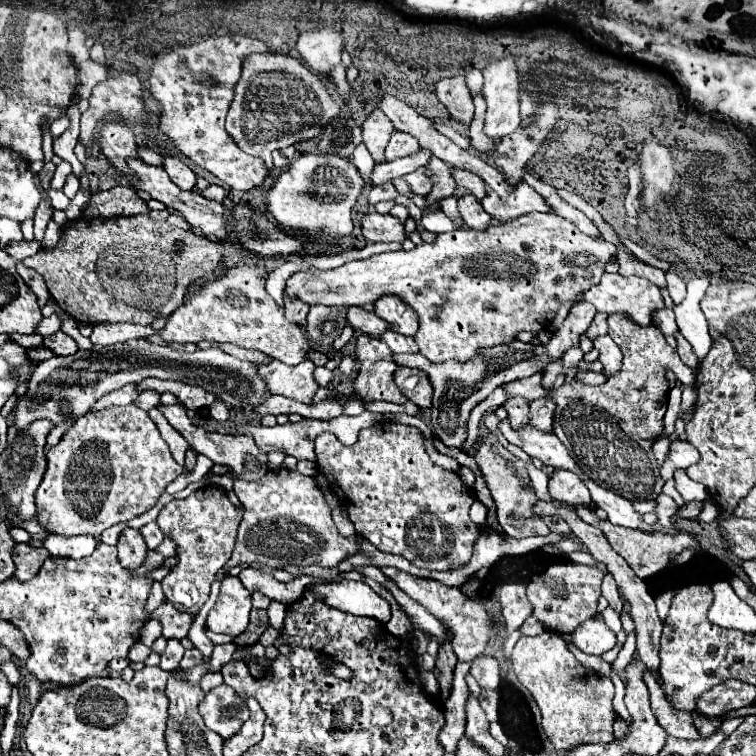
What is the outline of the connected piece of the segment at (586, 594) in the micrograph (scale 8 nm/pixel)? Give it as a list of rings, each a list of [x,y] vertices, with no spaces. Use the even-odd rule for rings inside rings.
[[[556,563],[528,583],[528,601],[534,607],[534,617],[544,623],[544,629],[560,635],[572,633],[580,623],[598,613],[600,583],[604,573],[598,567],[578,563]]]

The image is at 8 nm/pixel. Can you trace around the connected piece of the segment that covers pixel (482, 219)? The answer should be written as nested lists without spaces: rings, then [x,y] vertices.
[[[474,195],[458,197],[458,211],[460,211],[466,227],[476,229],[476,231],[484,231],[490,227],[492,217],[486,215],[486,211],[482,209],[482,205],[476,201]]]

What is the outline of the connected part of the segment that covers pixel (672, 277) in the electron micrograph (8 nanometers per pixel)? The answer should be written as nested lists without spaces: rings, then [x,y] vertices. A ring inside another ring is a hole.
[[[668,271],[666,273],[666,281],[668,281],[668,293],[672,297],[674,303],[680,303],[686,297],[686,283],[682,277],[678,277],[676,273]]]

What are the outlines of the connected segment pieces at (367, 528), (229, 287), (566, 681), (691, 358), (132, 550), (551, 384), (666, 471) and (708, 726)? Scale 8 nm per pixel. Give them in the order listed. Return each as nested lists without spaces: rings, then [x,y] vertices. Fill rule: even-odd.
[[[380,421],[362,429],[358,441],[350,447],[326,431],[316,437],[316,465],[338,495],[340,505],[344,505],[356,533],[380,551],[402,555],[412,565],[430,571],[450,571],[464,567],[470,561],[474,543],[480,535],[480,527],[468,515],[474,501],[472,489],[458,477],[458,473],[446,471],[430,459],[418,427]]]
[[[254,259],[240,261],[236,267],[228,269],[224,277],[220,277],[216,281],[202,283],[200,289],[190,299],[186,299],[186,303],[180,305],[166,319],[166,325],[158,331],[158,335],[164,341],[168,341],[168,343],[172,343],[172,341],[192,341],[192,343],[198,343],[198,341],[218,341],[218,343],[234,343],[238,347],[258,349],[258,351],[262,351],[262,353],[266,353],[266,355],[270,355],[274,359],[280,359],[286,365],[296,365],[296,363],[304,361],[306,359],[306,351],[312,347],[308,343],[306,331],[302,327],[286,321],[284,309],[278,307],[276,301],[264,289],[266,275],[268,275],[268,269],[262,263],[258,263]]]
[[[542,631],[534,637],[520,637],[512,653],[512,669],[536,699],[542,711],[542,727],[558,751],[570,751],[580,743],[612,741],[614,685],[610,679],[586,671],[560,635],[552,637],[552,633]]]
[[[678,333],[678,355],[680,355],[680,359],[688,365],[688,367],[692,367],[692,369],[696,369],[698,367],[698,359],[696,359],[696,355],[694,355],[694,351],[692,347],[690,347],[690,343],[686,343],[686,339],[682,339],[682,335]]]
[[[124,529],[116,547],[118,547],[120,565],[126,567],[128,571],[134,571],[134,567],[142,567],[146,555],[148,555],[146,541],[142,539],[140,531],[136,531],[136,529]]]
[[[554,361],[546,367],[544,371],[544,379],[542,379],[542,385],[552,391],[554,387],[560,387],[564,383],[564,373],[562,373],[562,363],[560,361]]]
[[[672,441],[670,445],[670,457],[664,461],[662,469],[660,469],[660,477],[664,481],[672,479],[672,471],[674,469],[688,469],[690,465],[694,465],[698,461],[698,449],[690,447],[688,441]]]
[[[692,713],[692,717],[694,717],[694,725],[696,725],[696,729],[700,731],[700,737],[708,737],[708,735],[712,735],[718,727],[720,727],[720,719],[706,719],[706,717],[700,717],[700,715],[696,715],[696,713]]]

